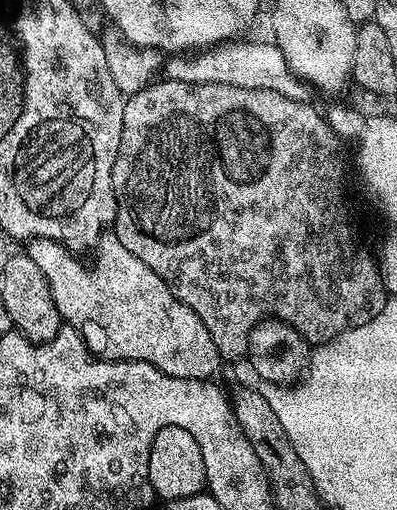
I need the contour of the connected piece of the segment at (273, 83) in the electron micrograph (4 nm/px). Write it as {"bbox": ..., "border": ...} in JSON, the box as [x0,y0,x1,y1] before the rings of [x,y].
{"bbox":[165,40,311,101],"border":[[[249,40],[224,42],[193,56],[174,56],[165,63],[167,79],[188,84],[232,84],[232,88],[256,88],[280,92],[292,100],[307,101],[311,87],[288,64],[284,52],[274,44],[260,44]]]}

